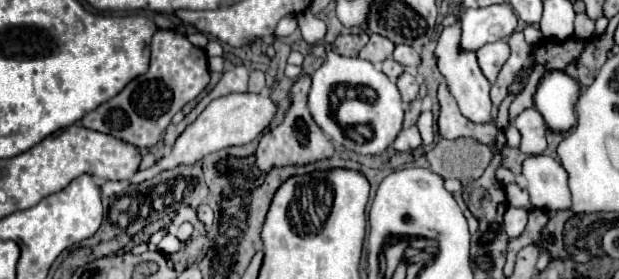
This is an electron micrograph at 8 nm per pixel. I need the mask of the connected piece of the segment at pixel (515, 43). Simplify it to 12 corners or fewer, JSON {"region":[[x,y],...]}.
{"region":[[517,31],[509,37],[511,57],[501,69],[501,99],[525,65],[531,47]]}

